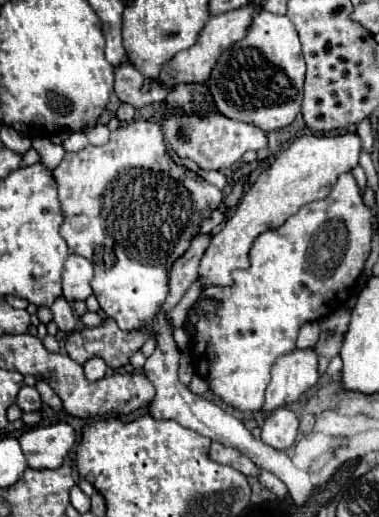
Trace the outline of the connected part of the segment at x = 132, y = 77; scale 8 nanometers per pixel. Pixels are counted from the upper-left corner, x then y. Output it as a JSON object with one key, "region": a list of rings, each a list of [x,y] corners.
{"region":[[[119,64],[115,68],[115,80],[113,80],[113,92],[121,102],[127,102],[135,108],[143,108],[153,102],[163,102],[165,90],[159,84],[153,84],[149,92],[141,92],[143,86],[143,74],[135,70],[131,64]]]}

